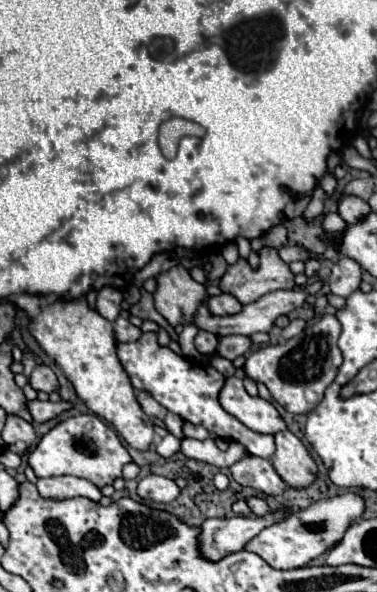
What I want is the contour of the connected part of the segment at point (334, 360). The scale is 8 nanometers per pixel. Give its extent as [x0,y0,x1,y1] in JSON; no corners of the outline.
[244,315,342,413]

